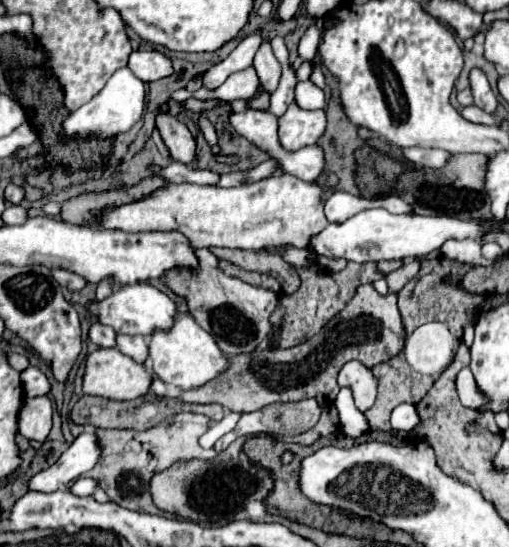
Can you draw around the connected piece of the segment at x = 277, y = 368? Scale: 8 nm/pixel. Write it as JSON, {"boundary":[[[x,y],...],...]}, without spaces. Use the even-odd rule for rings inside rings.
{"boundary":[[[365,284],[365,286],[359,286],[355,298],[331,322],[327,322],[327,326],[323,326],[323,330],[319,334],[315,334],[307,342],[293,346],[289,350],[265,348],[265,350],[255,350],[255,354],[243,354],[243,358],[239,358],[239,362],[237,362],[237,366],[223,372],[223,378],[219,378],[219,374],[217,374],[211,382],[207,382],[207,386],[199,386],[195,390],[185,390],[179,396],[179,400],[193,402],[193,404],[221,404],[221,406],[229,408],[231,412],[253,412],[253,410],[259,410],[273,402],[297,402],[303,398],[315,398],[319,404],[329,404],[335,398],[335,394],[339,392],[337,374],[345,362],[349,362],[353,358],[361,360],[365,366],[387,362],[401,352],[403,342],[405,342],[405,330],[403,330],[401,316],[397,310],[397,296],[395,294],[379,296],[371,284]]]}

